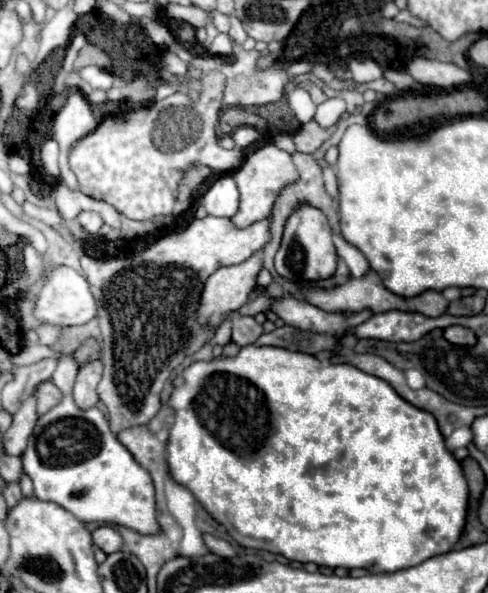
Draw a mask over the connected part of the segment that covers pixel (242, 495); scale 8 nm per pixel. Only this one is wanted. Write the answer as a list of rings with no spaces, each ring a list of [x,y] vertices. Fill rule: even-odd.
[[[248,344],[238,350],[236,356],[220,356],[212,360],[198,360],[186,366],[172,380],[172,394],[166,406],[174,410],[174,424],[168,430],[168,466],[172,478],[186,486],[194,498],[206,508],[206,512],[220,522],[228,534],[244,548],[268,550],[282,554],[296,562],[314,562],[330,568],[366,568],[372,572],[396,572],[400,568],[416,566],[432,556],[446,554],[460,538],[466,522],[468,486],[460,468],[460,462],[444,446],[444,438],[436,426],[432,414],[404,402],[388,382],[356,370],[348,364],[324,366],[310,354],[290,352],[278,346],[256,346]]]

